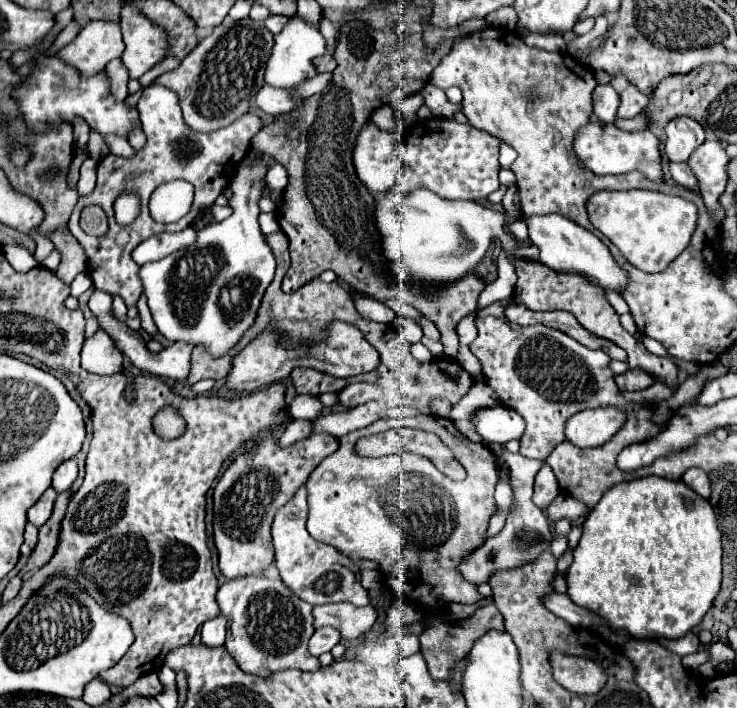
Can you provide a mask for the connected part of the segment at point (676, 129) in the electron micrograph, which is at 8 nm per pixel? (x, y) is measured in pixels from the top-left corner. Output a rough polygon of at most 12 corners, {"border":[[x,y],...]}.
{"border":[[687,116],[665,126],[665,154],[687,162],[705,140],[703,126]]}

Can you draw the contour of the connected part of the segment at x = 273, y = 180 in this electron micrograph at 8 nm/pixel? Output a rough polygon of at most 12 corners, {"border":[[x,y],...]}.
{"border":[[281,164],[267,172],[269,188],[285,188],[287,172]]}

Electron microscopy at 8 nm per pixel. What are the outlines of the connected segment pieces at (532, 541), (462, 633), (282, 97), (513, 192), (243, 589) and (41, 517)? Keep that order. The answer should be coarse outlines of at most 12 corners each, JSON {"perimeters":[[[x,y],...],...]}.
{"perimeters":[[[503,452],[513,506],[505,528],[457,566],[473,584],[539,558],[553,540],[533,500],[543,466]],[[495,604],[419,636],[429,674],[449,680],[479,634],[503,630]],[[267,84],[255,104],[267,114],[283,114],[295,108],[285,90]],[[510,186],[502,199],[504,211],[514,220],[521,214],[517,186]],[[255,574],[217,590],[243,670],[319,668],[313,606]],[[43,492],[27,510],[29,522],[43,526],[51,516],[57,492]]]}

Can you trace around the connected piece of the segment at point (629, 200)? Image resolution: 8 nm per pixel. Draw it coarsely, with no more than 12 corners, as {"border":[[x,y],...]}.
{"border":[[599,192],[587,210],[627,260],[665,270],[697,208],[679,196]]}

